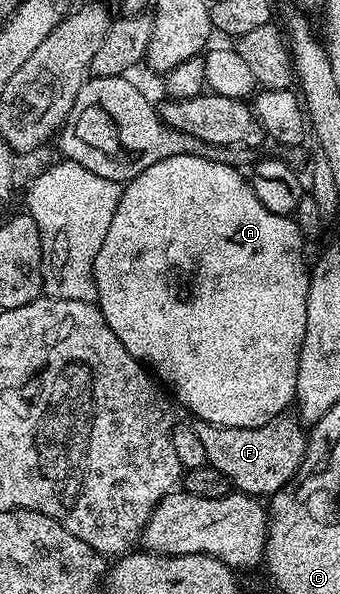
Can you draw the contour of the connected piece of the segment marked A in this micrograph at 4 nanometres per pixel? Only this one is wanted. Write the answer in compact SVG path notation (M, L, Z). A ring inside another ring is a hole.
M176 156L175 158L163 158L163 162L155 162L155 166L147 166L147 170L143 170L143 174L139 174L134 180L130 180L124 185L121 197L119 198L119 206L115 210L115 218L111 218L111 226L107 230L107 238L103 238L103 246L99 246L99 254L95 254L93 277L95 278L95 286L97 287L96 305L100 308L103 318L107 322L107 326L111 326L111 330L115 330L115 338L119 338L119 342L123 342L123 346L135 357L136 360L140 360L142 365L148 366L152 369L155 373L156 379L160 381L170 393L172 393L175 400L175 395L177 395L178 402L181 403L183 407L190 408L190 410L194 412L192 415L196 417L196 419L206 420L209 424L231 426L232 428L254 428L255 426L263 426L267 422L274 420L277 416L282 415L282 413L288 409L285 407L287 407L288 404L290 407L290 405L294 403L297 394L299 358L301 357L301 347L303 346L305 331L307 330L307 290L309 289L310 269L307 260L305 264L304 243L306 244L306 241L303 239L301 231L297 229L297 224L292 216L275 214L271 210L267 210L267 206L263 206L263 202L259 202L259 198L255 198L255 190L249 185L246 173L242 171L240 167L208 160L202 156Z

